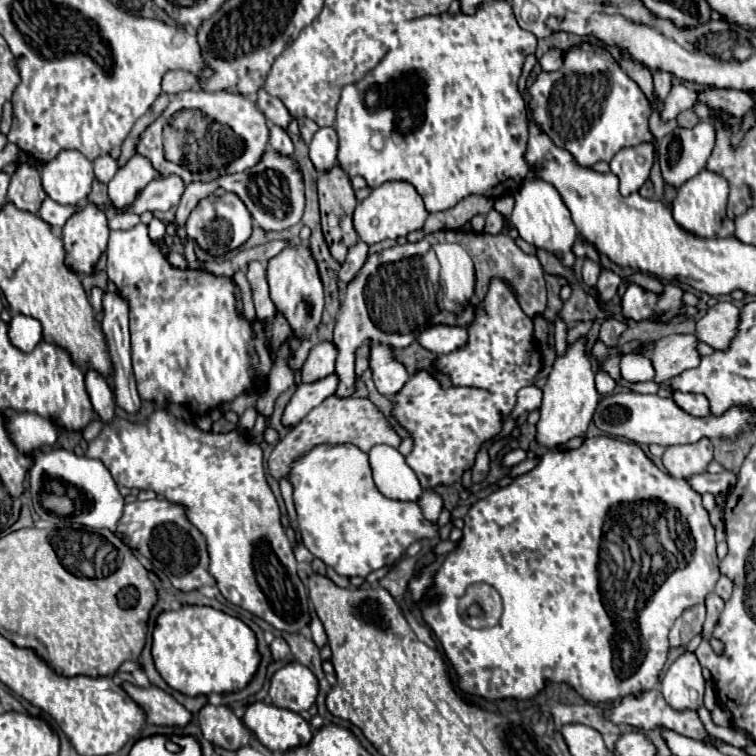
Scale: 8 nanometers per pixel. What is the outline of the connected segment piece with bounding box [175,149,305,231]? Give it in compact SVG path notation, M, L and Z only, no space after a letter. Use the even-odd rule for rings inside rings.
M267 149L261 157L261 161L257 165L253 165L253 169L241 171L241 173L233 173L229 177L217 177L209 183L189 183L181 203L177 207L177 215L175 215L175 223L185 225L189 213L195 209L195 205L211 195L217 187L225 189L225 191L233 191L249 209L249 213L253 215L253 219L261 225L261 229L265 231L281 231L287 227L293 227L301 221L301 211L305 209L305 187L303 187L303 175L299 171L299 163L295 157L281 157L281 153L273 153L273 149ZM293 165L297 165L297 169L293 169Z

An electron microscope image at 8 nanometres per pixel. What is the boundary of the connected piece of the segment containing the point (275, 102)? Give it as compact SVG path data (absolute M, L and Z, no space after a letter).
M259 89L259 93L257 93L257 107L265 113L265 117L271 123L287 129L287 125L291 121L291 115L289 115L285 105L277 97L271 97L265 89Z

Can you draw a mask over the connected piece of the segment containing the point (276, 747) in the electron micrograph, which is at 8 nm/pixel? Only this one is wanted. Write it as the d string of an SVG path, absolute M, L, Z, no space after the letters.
M263 701L247 705L243 723L271 751L287 751L313 737L311 725L301 715Z

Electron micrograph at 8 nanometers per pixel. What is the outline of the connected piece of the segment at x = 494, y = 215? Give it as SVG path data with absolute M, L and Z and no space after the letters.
M489 211L487 217L485 217L485 229L483 233L489 233L489 235L497 235L503 231L503 215L497 213L497 211Z

